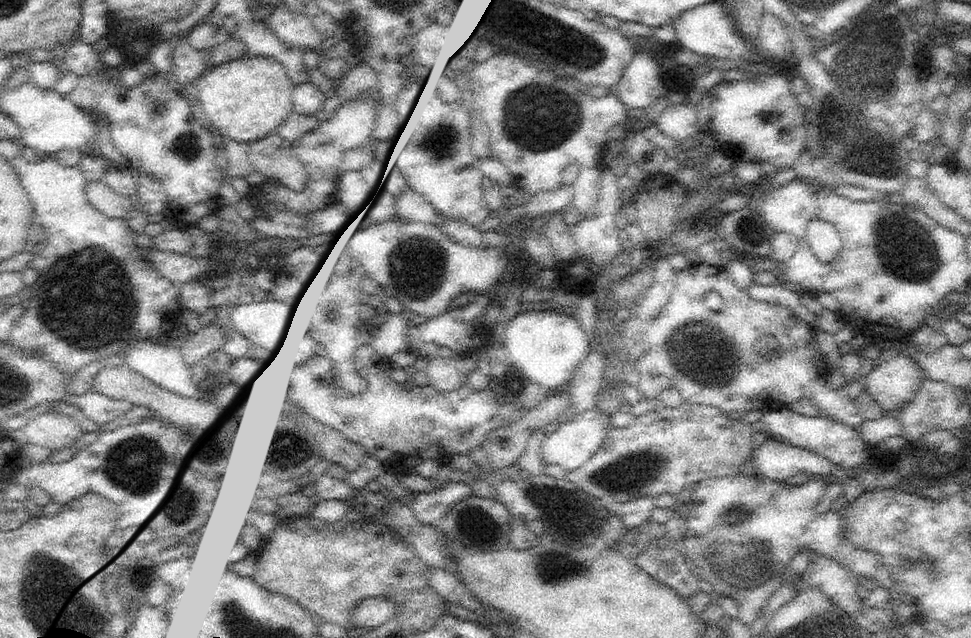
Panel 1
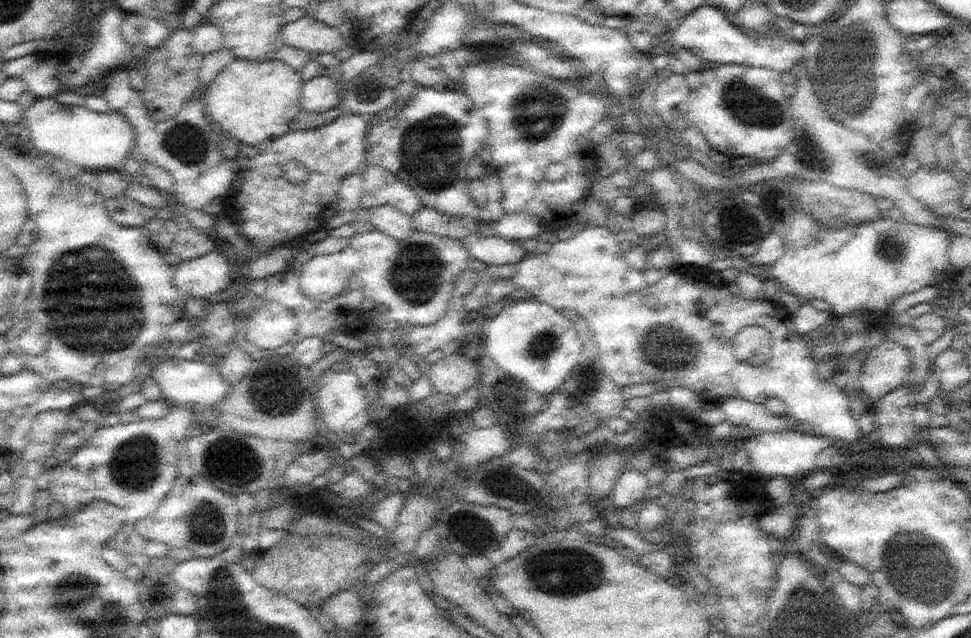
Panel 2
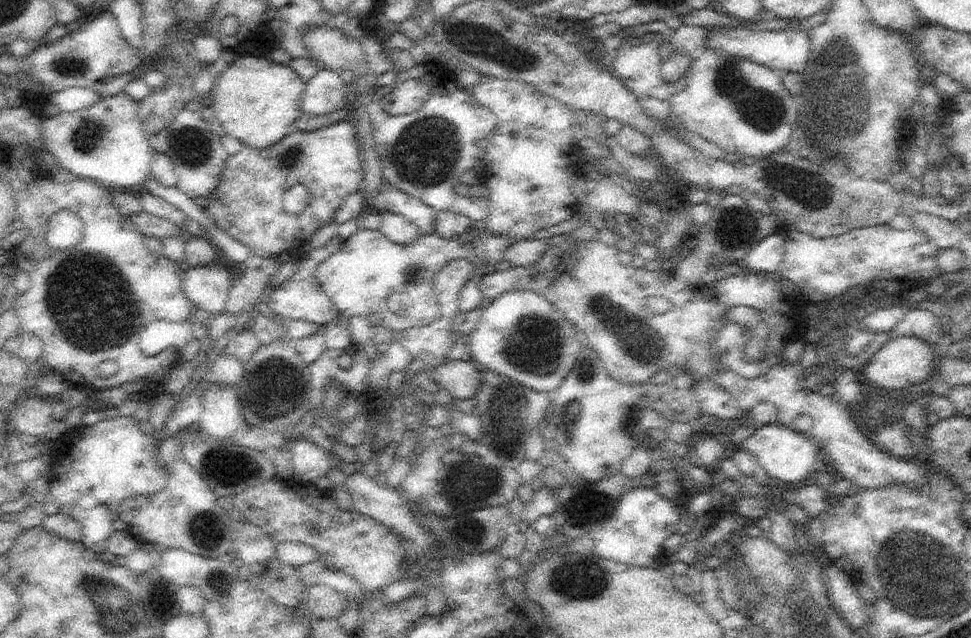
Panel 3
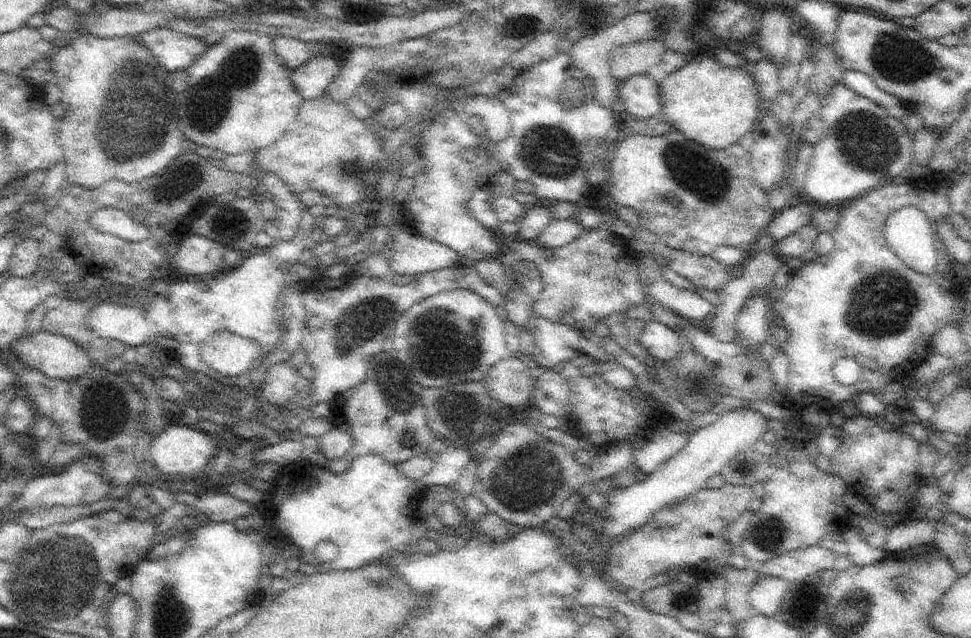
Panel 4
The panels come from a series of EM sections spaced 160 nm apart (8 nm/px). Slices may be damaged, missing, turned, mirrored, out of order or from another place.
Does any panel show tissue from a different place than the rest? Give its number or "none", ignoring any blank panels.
none

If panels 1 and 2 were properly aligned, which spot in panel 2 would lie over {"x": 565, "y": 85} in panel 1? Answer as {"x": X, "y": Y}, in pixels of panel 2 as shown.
{"x": 561, "y": 85}

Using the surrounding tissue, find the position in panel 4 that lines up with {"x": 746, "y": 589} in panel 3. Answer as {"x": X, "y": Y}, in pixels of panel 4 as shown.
{"x": 224, "y": 589}

